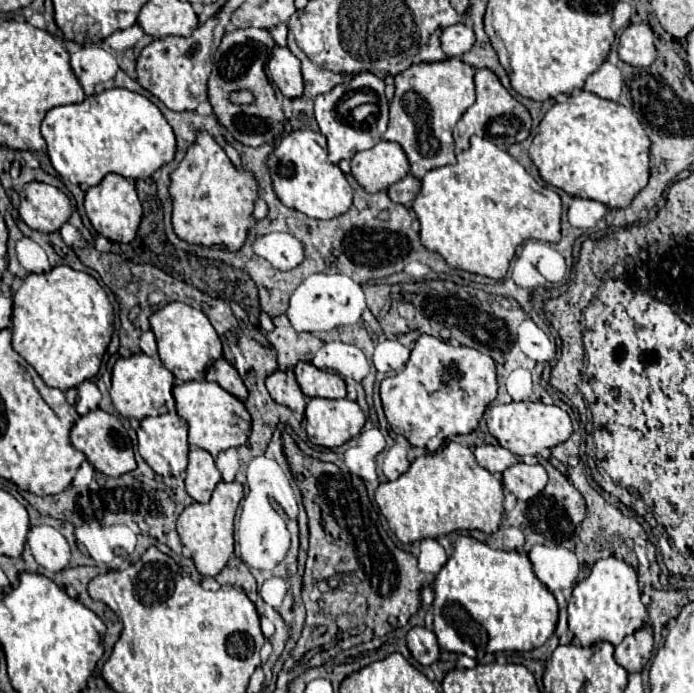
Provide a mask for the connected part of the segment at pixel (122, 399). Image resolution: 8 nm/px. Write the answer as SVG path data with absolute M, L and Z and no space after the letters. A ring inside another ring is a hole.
M144 353L132 355L126 359L118 359L112 371L112 387L110 397L116 411L124 419L146 419L150 415L162 415L174 411L174 375L160 363L160 359L148 357Z

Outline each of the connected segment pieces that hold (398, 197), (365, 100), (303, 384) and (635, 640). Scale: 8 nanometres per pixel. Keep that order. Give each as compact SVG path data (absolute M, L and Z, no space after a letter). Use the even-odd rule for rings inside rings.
M406 175L400 181L396 181L394 185L390 185L390 189L386 193L394 203L402 203L404 207L410 207L414 195L418 193L418 187L420 187L420 181L412 175Z
M366 71L356 73L348 83L316 95L314 113L322 135L328 139L328 159L332 163L352 159L354 153L374 147L388 127L388 99L384 95L384 81Z
M298 363L294 367L296 381L306 397L326 397L326 399L344 399L346 383L340 375L316 369L312 363Z
M642 627L640 631L628 635L614 651L614 659L618 665L622 665L628 673L640 673L642 667L652 657L652 633L648 627Z

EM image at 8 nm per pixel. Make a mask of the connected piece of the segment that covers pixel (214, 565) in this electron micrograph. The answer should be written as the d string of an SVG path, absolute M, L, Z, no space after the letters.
M220 481L208 503L192 503L180 513L178 535L180 535L182 545L192 551L192 561L200 575L214 577L228 563L228 559L234 551L234 539L232 539L234 515L236 515L236 509L238 509L238 503L242 497L244 497L244 493L242 493L242 485L238 481L232 481L232 483Z

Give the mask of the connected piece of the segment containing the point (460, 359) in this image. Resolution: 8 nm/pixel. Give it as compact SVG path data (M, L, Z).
M420 335L402 373L380 383L384 415L394 433L430 453L452 435L472 433L488 403L496 399L496 363L470 347L454 347L438 337Z

